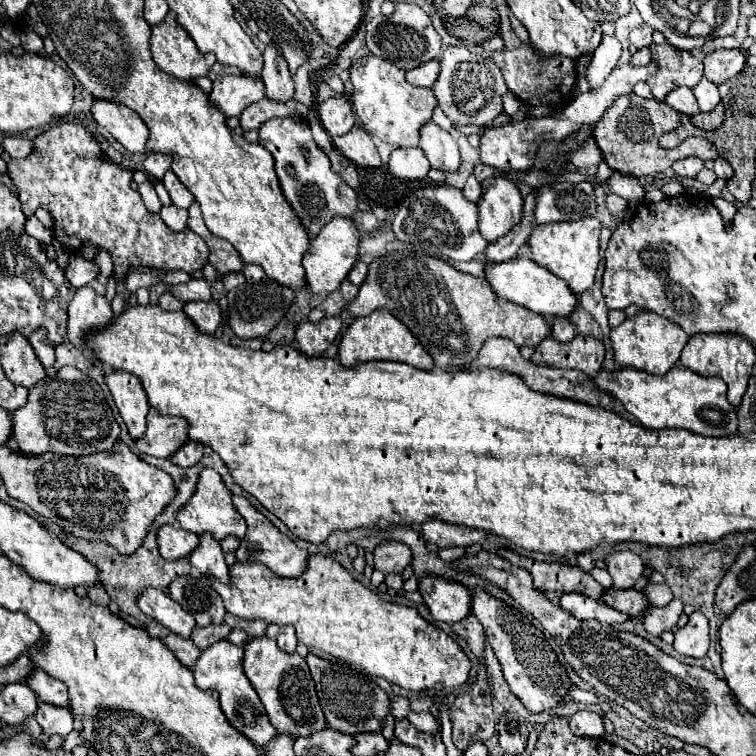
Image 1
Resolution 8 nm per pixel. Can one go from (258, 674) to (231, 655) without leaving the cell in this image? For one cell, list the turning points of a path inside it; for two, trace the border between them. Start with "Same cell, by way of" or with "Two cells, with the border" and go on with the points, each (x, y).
Two cells, with the border (244, 647), (243, 668), (245, 676), (247, 676), (253, 688), (257, 691), (269, 715), (271, 724), (279, 733)

